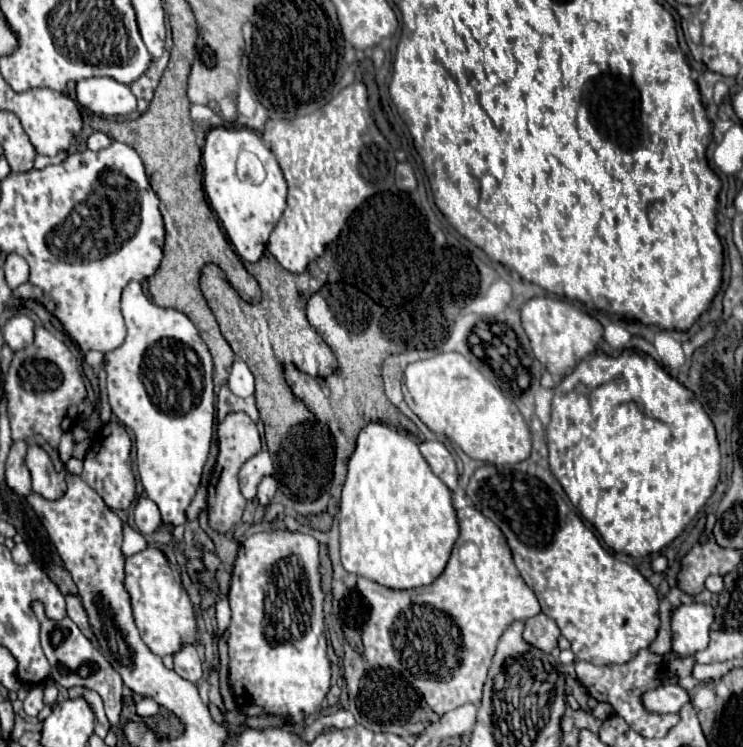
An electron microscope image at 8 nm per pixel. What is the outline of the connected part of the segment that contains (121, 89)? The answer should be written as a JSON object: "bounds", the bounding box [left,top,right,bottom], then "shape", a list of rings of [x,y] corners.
{"bounds":[77,77,137,117],"shape":[[[91,77],[77,83],[77,101],[95,115],[117,117],[135,111],[137,101],[131,89],[111,77]]]}

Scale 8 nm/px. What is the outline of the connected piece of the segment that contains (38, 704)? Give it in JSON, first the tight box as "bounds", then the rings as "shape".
{"bounds":[23,687,45,717],"shape":[[[33,687],[29,691],[29,695],[27,695],[27,699],[23,701],[23,709],[25,709],[25,713],[29,717],[37,717],[43,707],[45,707],[43,705],[43,689],[41,687]]]}

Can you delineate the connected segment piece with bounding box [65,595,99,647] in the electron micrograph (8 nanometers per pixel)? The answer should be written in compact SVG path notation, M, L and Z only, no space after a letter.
M67 595L65 599L67 599L67 615L75 621L75 625L81 629L81 633L83 633L89 641L93 641L95 647L99 647L99 643L97 643L97 639L95 639L95 635L93 635L93 631L91 631L91 625L89 625L89 619L87 619L87 613L85 613L81 601L79 601L77 597L73 597L73 595Z

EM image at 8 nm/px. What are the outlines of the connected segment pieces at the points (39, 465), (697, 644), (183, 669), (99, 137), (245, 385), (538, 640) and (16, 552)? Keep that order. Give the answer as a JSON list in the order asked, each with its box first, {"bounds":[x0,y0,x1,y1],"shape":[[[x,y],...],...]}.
[{"bounds":[25,443,65,499],"shape":[[[29,443],[27,457],[25,457],[27,469],[33,477],[33,491],[43,495],[45,499],[59,499],[65,493],[65,477],[63,473],[55,471],[53,461],[45,447],[39,443]]]},{"bounds":[671,603,713,655],"shape":[[[683,603],[675,607],[671,629],[673,629],[673,647],[671,651],[677,655],[693,655],[697,651],[703,651],[709,645],[709,627],[713,623],[713,607],[705,603]]]},{"bounds":[173,643,203,683],"shape":[[[191,643],[183,645],[183,649],[173,655],[173,659],[175,659],[175,671],[181,677],[189,679],[191,683],[195,683],[203,677],[203,661],[201,661],[195,645],[191,645]]]},{"bounds":[87,133,111,151],"shape":[[[93,133],[93,135],[87,139],[87,147],[89,147],[91,151],[105,149],[107,145],[111,145],[111,139],[109,139],[105,133]]]},{"bounds":[227,359,255,397],"shape":[[[235,359],[227,383],[229,383],[229,389],[231,389],[237,397],[249,397],[249,395],[255,393],[253,375],[251,375],[249,367],[247,367],[241,359]]]},{"bounds":[523,613,561,653],"shape":[[[539,613],[539,615],[531,617],[531,619],[527,619],[527,623],[525,623],[523,637],[531,645],[535,645],[535,647],[539,647],[539,649],[543,649],[547,653],[551,653],[557,647],[559,635],[561,635],[561,631],[559,631],[557,623],[551,617],[547,617],[545,613]]]},{"bounds":[11,543,33,565],"shape":[[[17,543],[11,553],[13,553],[13,561],[15,561],[15,563],[25,565],[25,563],[31,563],[31,561],[33,561],[33,559],[31,559],[31,551],[29,551],[29,547],[27,547],[25,543]]]}]

